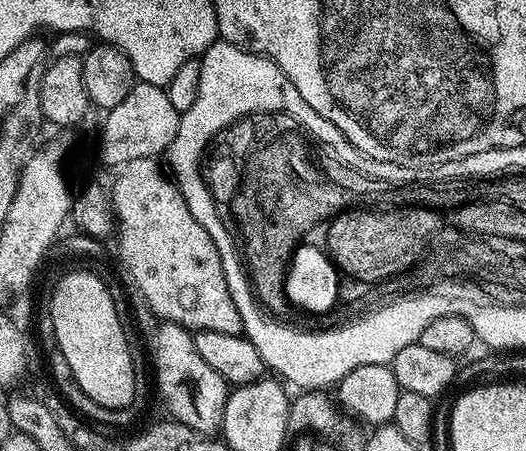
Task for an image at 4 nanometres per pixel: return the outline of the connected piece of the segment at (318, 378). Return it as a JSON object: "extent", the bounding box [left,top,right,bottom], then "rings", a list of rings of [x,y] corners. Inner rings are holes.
{"extent":[166,42,445,390],"rings":[[[217,42],[204,51],[199,61],[202,78],[198,78],[198,98],[194,98],[194,106],[190,106],[190,110],[180,113],[176,137],[166,151],[166,168],[171,179],[175,180],[176,189],[180,191],[182,198],[186,198],[186,207],[189,208],[190,214],[194,214],[194,219],[202,225],[202,230],[206,230],[206,234],[214,238],[214,246],[218,246],[218,258],[222,258],[222,274],[226,274],[230,298],[234,298],[234,306],[238,306],[238,314],[242,314],[243,335],[247,336],[250,342],[254,342],[254,350],[262,354],[265,369],[272,371],[273,368],[277,372],[273,373],[281,381],[289,385],[292,383],[296,390],[328,390],[331,384],[332,387],[339,385],[340,380],[346,378],[346,374],[350,374],[350,370],[358,366],[391,365],[394,354],[417,343],[422,332],[432,322],[438,322],[445,316],[445,311],[436,309],[430,298],[404,301],[404,304],[384,305],[367,316],[361,316],[352,328],[344,328],[343,332],[326,334],[299,332],[297,328],[271,315],[260,316],[262,308],[252,291],[245,265],[242,263],[237,237],[233,229],[228,229],[220,217],[221,209],[204,180],[202,161],[205,159],[209,141],[219,131],[234,125],[232,123],[236,119],[235,124],[241,118],[251,117],[254,114],[251,112],[292,112],[293,118],[301,124],[299,127],[311,139],[332,144],[332,148],[336,148],[336,152],[340,152],[340,156],[348,160],[349,166],[355,165],[367,172],[394,180],[402,176],[405,169],[362,154],[362,150],[354,147],[346,138],[346,134],[342,134],[342,130],[334,126],[334,122],[326,122],[326,118],[315,112],[310,102],[306,102],[306,98],[302,98],[302,94],[294,90],[294,82],[290,82],[290,78],[282,74],[282,70],[273,60],[267,60],[265,56],[249,52],[247,48],[240,48],[237,44]]]}

